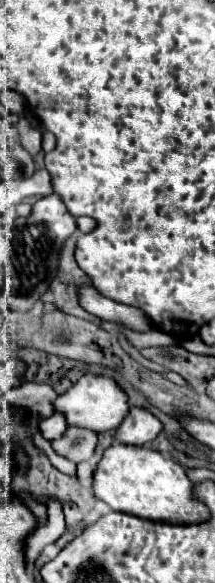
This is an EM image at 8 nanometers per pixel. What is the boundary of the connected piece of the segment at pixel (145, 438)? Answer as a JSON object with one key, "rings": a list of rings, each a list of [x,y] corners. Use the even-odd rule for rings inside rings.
{"rings":[[[133,406],[129,416],[117,428],[117,442],[121,444],[145,444],[161,432],[161,420],[141,406]]]}

